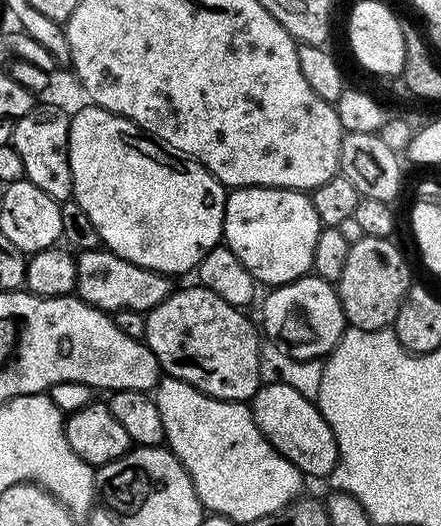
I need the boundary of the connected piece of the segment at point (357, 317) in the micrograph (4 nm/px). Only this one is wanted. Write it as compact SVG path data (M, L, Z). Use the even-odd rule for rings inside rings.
M369 238L352 243L342 276L334 283L345 323L353 330L386 330L395 323L398 308L414 279L404 254L392 238Z

